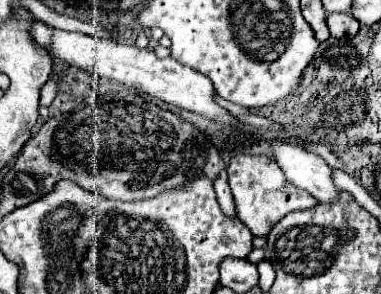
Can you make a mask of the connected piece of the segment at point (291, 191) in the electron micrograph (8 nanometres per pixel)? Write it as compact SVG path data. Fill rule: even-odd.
M235 155L227 167L229 187L235 197L237 217L251 229L253 235L269 233L269 229L287 213L297 209L311 209L317 205L317 199L295 185L291 185L273 157L267 155Z

